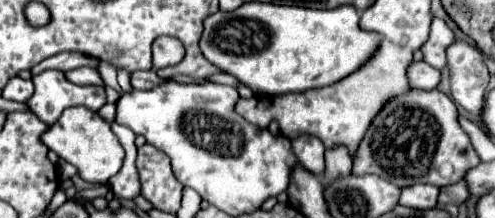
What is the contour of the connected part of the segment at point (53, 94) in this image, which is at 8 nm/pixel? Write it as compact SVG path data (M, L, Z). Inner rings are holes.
M43 71L33 77L33 85L35 93L27 105L47 125L53 125L67 107L85 105L91 111L99 111L107 103L105 87L73 85L61 71Z

